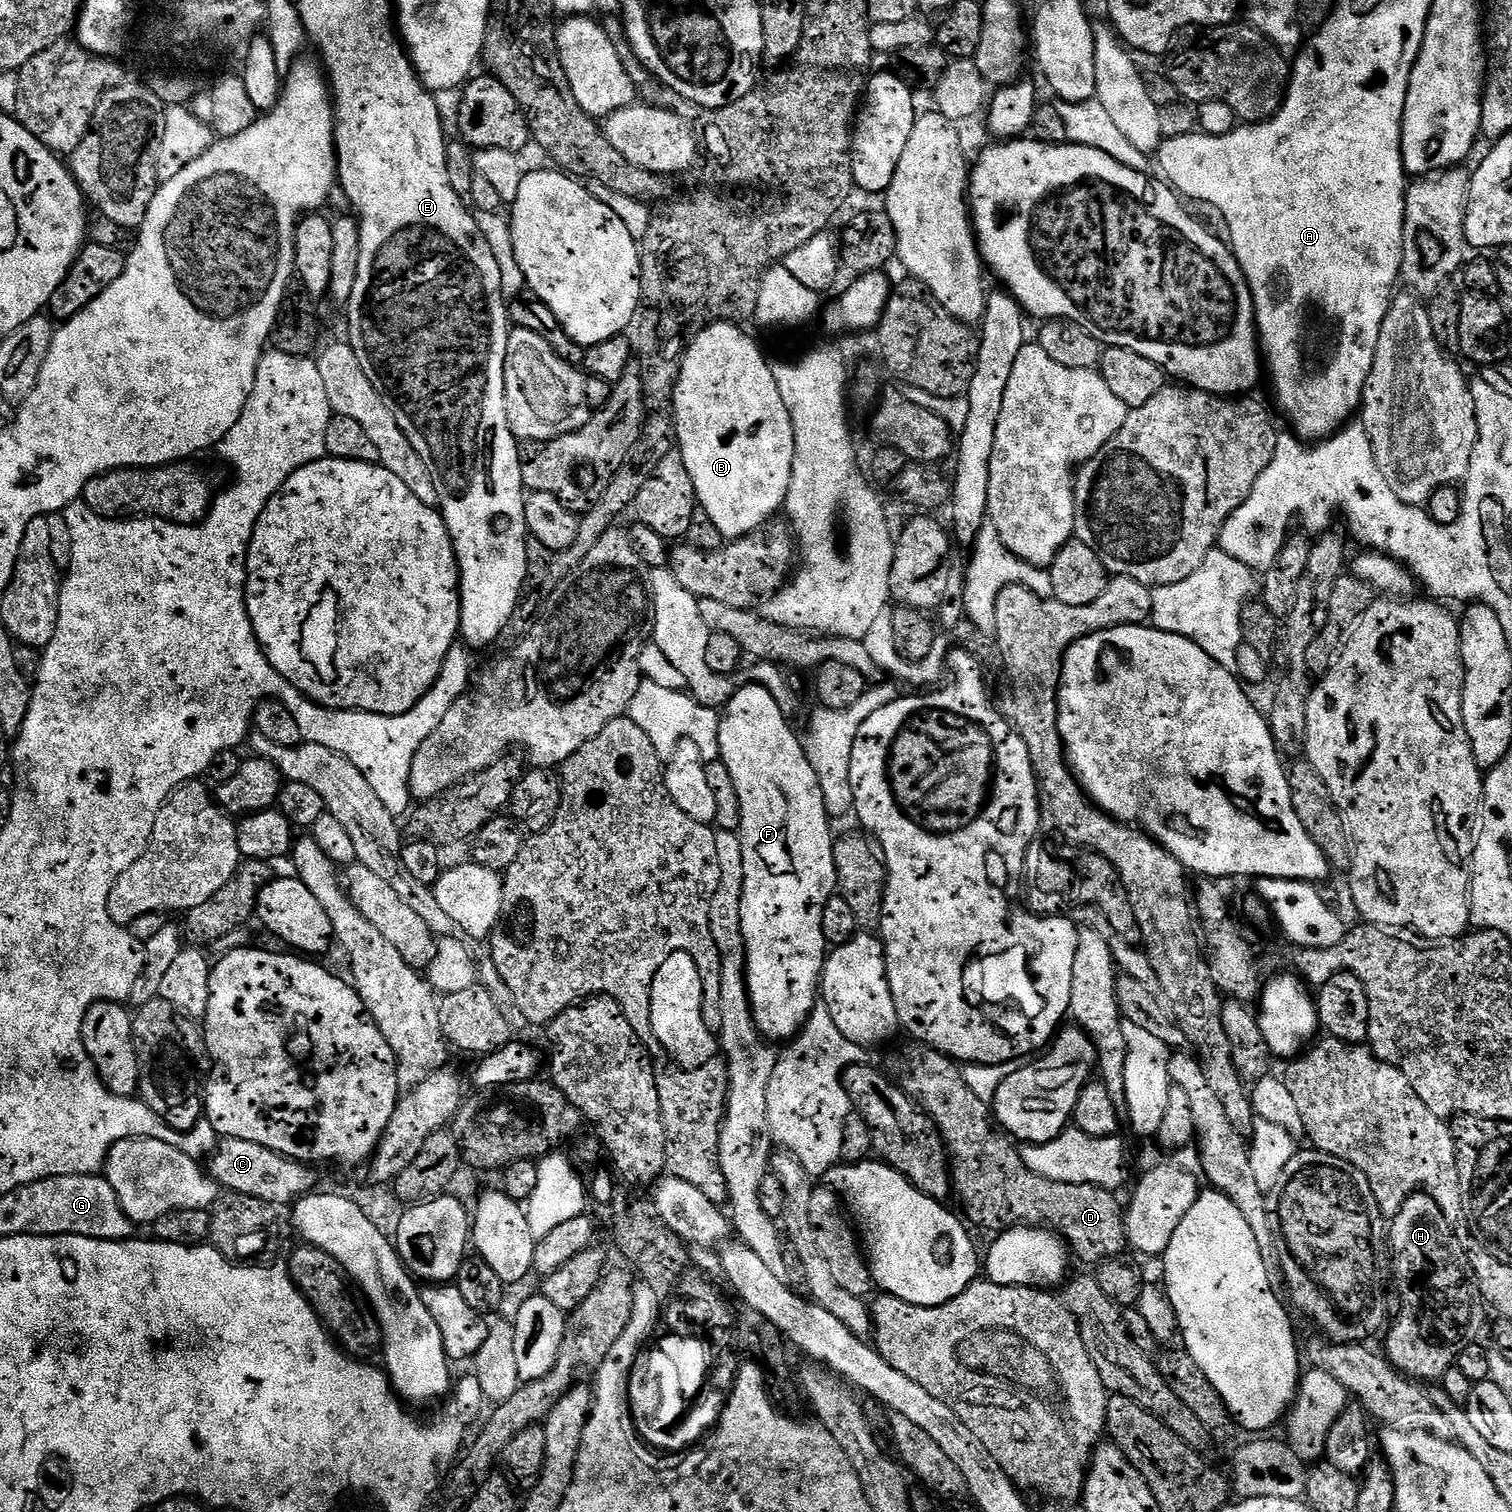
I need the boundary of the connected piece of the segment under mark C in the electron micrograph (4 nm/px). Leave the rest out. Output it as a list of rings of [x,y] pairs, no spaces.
[[[221,1139],[216,1144],[214,1151],[211,1153],[212,1168],[210,1164],[210,1172],[221,1189],[237,1192],[238,1194],[250,1194],[254,1198],[262,1198],[262,1202],[273,1206],[285,1204],[291,1205],[302,1196],[309,1195],[313,1191],[316,1176],[311,1167],[303,1164],[300,1160],[292,1160],[288,1156],[278,1154],[274,1150],[270,1150],[266,1146],[258,1146],[258,1142],[246,1142],[245,1140]]]

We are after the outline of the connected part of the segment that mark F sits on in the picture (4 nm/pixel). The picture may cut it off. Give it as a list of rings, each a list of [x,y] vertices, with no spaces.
[[[750,682],[746,687],[739,688],[730,698],[730,702],[724,705],[720,718],[720,729],[718,730],[720,759],[723,760],[726,770],[730,770],[730,778],[734,778],[734,790],[738,790],[738,802],[742,806],[742,822],[738,829],[738,835],[742,846],[742,862],[744,863],[744,893],[742,894],[740,913],[742,914],[744,957],[748,959],[746,969],[748,1001],[752,1004],[752,1018],[761,1036],[769,1041],[780,1040],[779,1042],[791,1040],[804,1027],[805,1022],[808,1021],[808,1015],[816,1009],[826,959],[826,945],[822,934],[822,910],[828,899],[837,891],[834,850],[832,849],[834,835],[832,836],[832,828],[828,825],[830,817],[826,810],[826,802],[822,798],[822,786],[818,782],[818,774],[814,774],[814,766],[810,766],[801,737],[799,735],[796,737],[795,730],[788,724],[791,724],[789,717],[784,716],[778,702],[774,702],[774,694],[770,694],[770,690],[766,690],[761,684]]]

